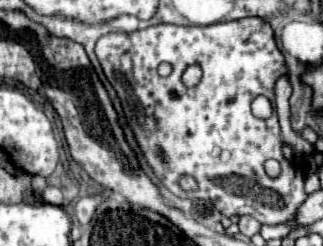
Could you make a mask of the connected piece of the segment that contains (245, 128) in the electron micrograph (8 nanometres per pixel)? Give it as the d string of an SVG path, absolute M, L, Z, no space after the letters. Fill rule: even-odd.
M245 17L237 21L213 23L205 27L181 27L181 25L153 25L133 33L109 33L97 41L95 53L107 75L109 83L115 87L129 125L143 149L147 165L161 179L161 183L181 199L205 199L211 201L223 215L241 217L251 215L263 225L281 225L295 219L297 209L307 199L305 193L305 167L301 163L283 157L283 141L277 123L277 111L269 119L257 119L251 113L251 101L265 95L275 105L273 85L285 75L285 57L275 43L273 27L261 17ZM159 63L171 63L173 71L169 77L157 73ZM199 63L203 67L203 79L193 89L185 87L181 81L183 67ZM267 159L277 159L281 163L281 175L271 179L265 175L263 163ZM181 175L193 175L199 183L195 193L187 193L179 187Z

